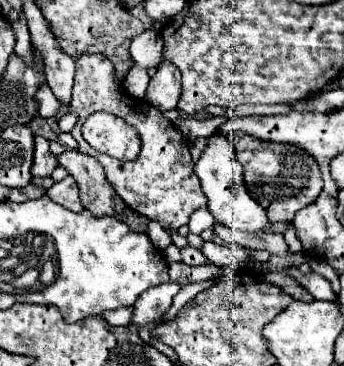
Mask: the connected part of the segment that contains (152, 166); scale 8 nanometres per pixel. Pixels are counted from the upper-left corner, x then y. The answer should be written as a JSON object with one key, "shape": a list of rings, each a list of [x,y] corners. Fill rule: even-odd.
{"shape":[[[85,54],[77,60],[77,70],[75,70],[75,86],[73,86],[73,100],[69,104],[69,112],[77,114],[77,124],[71,130],[71,136],[79,142],[79,152],[95,156],[115,188],[115,192],[123,198],[123,202],[133,208],[135,212],[157,220],[165,230],[179,230],[189,222],[189,216],[205,206],[205,192],[201,190],[201,182],[193,172],[193,160],[189,152],[189,142],[183,138],[183,134],[153,106],[147,102],[133,98],[125,92],[123,84],[113,78],[113,66],[109,66],[107,58],[101,58],[101,54]],[[97,110],[111,112],[121,116],[127,124],[137,128],[143,146],[141,154],[133,162],[121,162],[117,158],[111,158],[107,154],[101,154],[83,140],[81,136],[81,126],[83,122]]]}

